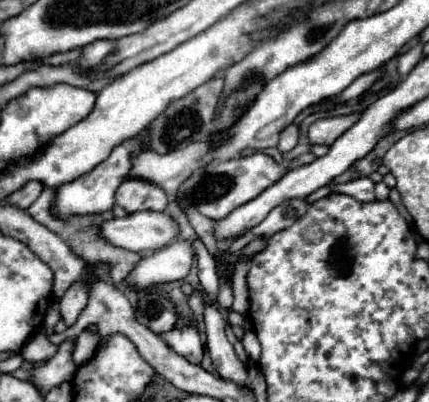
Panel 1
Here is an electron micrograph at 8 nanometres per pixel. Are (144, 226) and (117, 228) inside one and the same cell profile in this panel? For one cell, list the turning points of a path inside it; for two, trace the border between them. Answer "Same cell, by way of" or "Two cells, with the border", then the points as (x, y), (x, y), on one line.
Same cell, by way of (130, 233)

